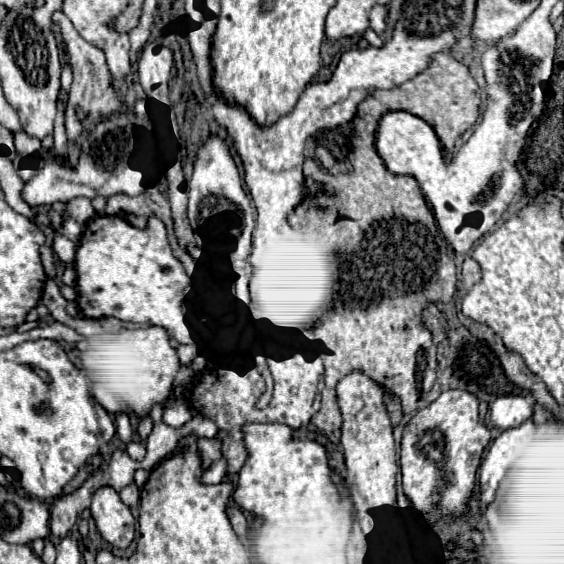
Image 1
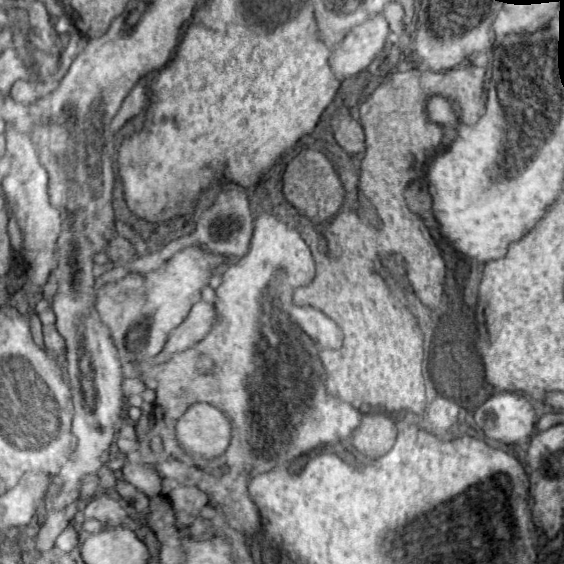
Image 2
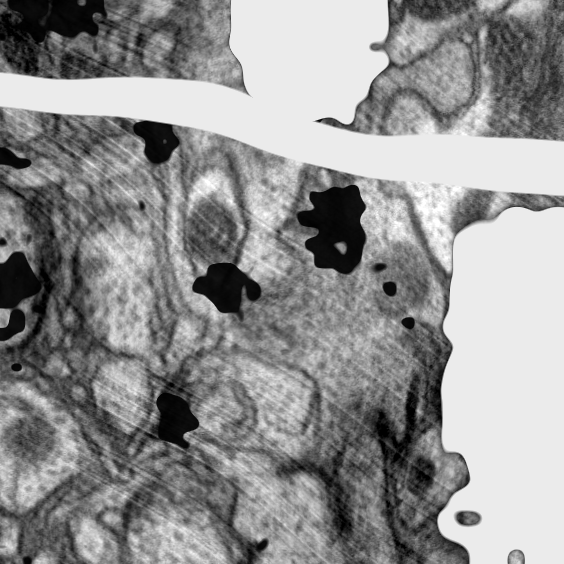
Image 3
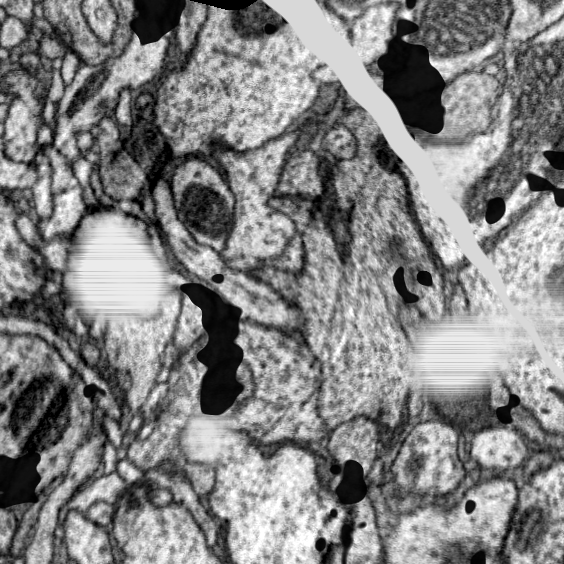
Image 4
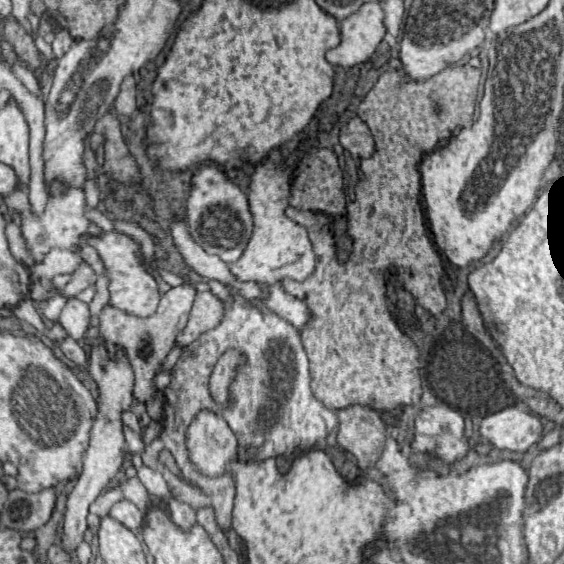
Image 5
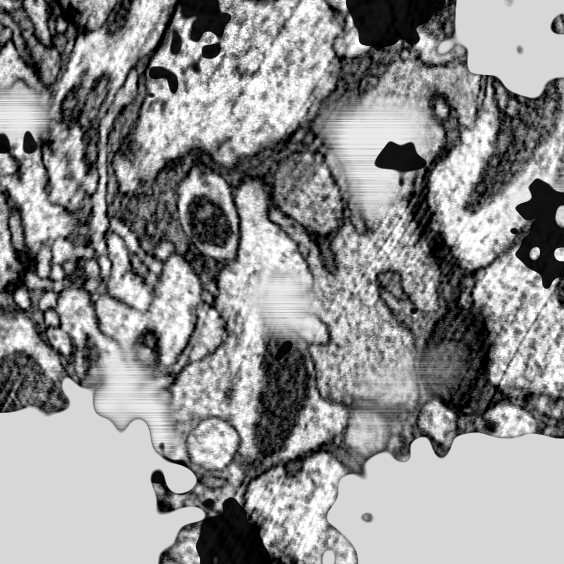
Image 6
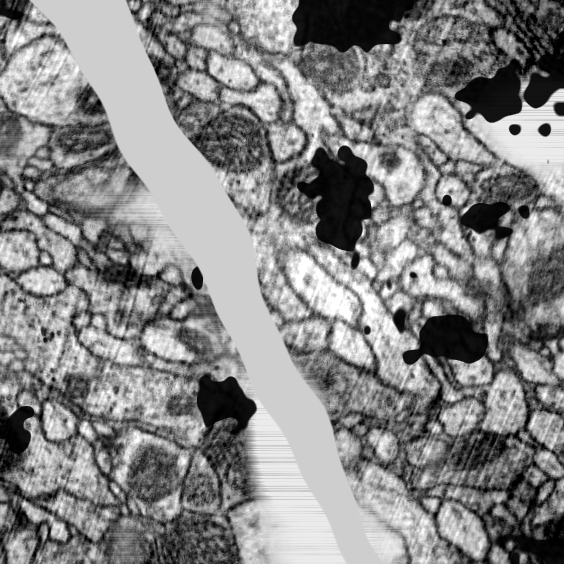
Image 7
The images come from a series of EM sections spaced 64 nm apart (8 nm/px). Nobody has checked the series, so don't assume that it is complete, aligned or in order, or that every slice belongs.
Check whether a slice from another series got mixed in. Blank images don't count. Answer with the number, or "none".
7

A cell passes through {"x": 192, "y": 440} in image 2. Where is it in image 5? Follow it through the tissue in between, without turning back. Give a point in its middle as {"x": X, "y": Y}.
{"x": 307, "y": 529}

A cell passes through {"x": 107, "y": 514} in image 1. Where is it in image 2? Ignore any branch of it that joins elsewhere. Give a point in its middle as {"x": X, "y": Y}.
{"x": 110, "y": 550}

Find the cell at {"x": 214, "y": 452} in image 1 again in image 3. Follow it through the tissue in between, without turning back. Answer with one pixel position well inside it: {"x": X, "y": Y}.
{"x": 179, "y": 481}

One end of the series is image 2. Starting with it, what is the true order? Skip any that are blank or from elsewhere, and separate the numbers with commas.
2, 6, 5, 4, 3, 1

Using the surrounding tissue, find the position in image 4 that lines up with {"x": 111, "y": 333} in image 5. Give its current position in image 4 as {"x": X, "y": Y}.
{"x": 118, "y": 331}

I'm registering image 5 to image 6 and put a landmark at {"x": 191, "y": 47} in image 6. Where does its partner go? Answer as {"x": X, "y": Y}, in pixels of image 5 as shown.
{"x": 195, "y": 61}

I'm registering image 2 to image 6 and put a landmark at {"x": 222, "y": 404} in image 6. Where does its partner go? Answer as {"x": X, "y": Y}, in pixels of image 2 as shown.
{"x": 211, "y": 388}

